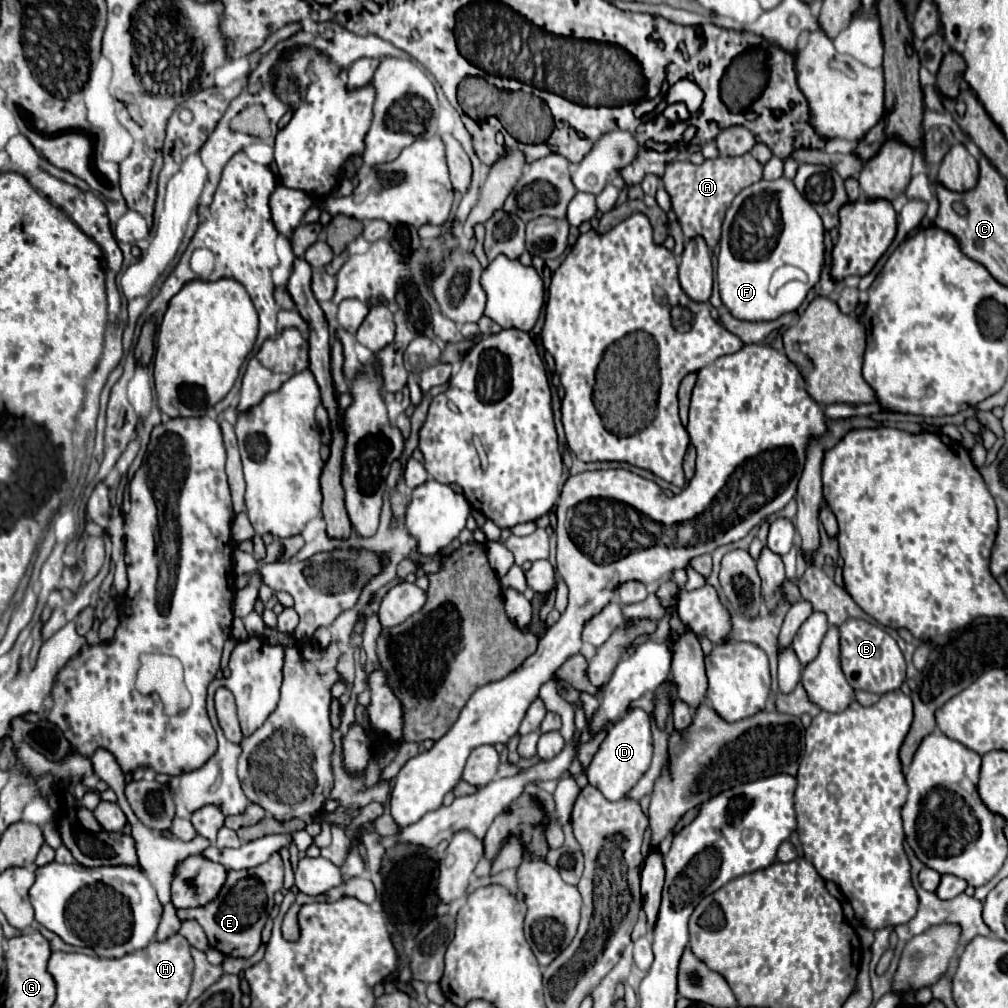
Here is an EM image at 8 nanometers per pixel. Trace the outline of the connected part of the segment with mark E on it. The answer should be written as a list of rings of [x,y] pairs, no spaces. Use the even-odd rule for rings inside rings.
[[[280,854],[270,856],[270,860],[266,860],[264,864],[256,866],[256,868],[244,870],[244,874],[230,872],[226,878],[226,884],[222,886],[222,892],[216,896],[216,900],[212,900],[206,906],[178,910],[178,916],[176,916],[172,902],[168,902],[164,906],[164,914],[162,914],[158,932],[156,932],[156,940],[166,940],[166,938],[174,936],[180,930],[180,924],[182,924],[180,920],[192,918],[204,928],[212,948],[216,948],[224,956],[250,958],[262,944],[260,934],[268,920],[268,912],[274,908],[274,894],[282,888],[282,882],[284,882],[284,864],[282,864]]]

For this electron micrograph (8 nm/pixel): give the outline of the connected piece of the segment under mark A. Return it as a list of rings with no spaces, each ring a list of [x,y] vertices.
[[[752,154],[744,156],[720,156],[716,160],[704,160],[702,166],[696,166],[692,162],[670,162],[666,166],[666,174],[662,176],[664,188],[672,198],[672,210],[676,212],[680,226],[684,230],[686,238],[704,236],[708,246],[714,248],[720,240],[722,220],[726,214],[726,208],[730,208],[734,196],[738,192],[762,178],[762,164],[752,158]]]

